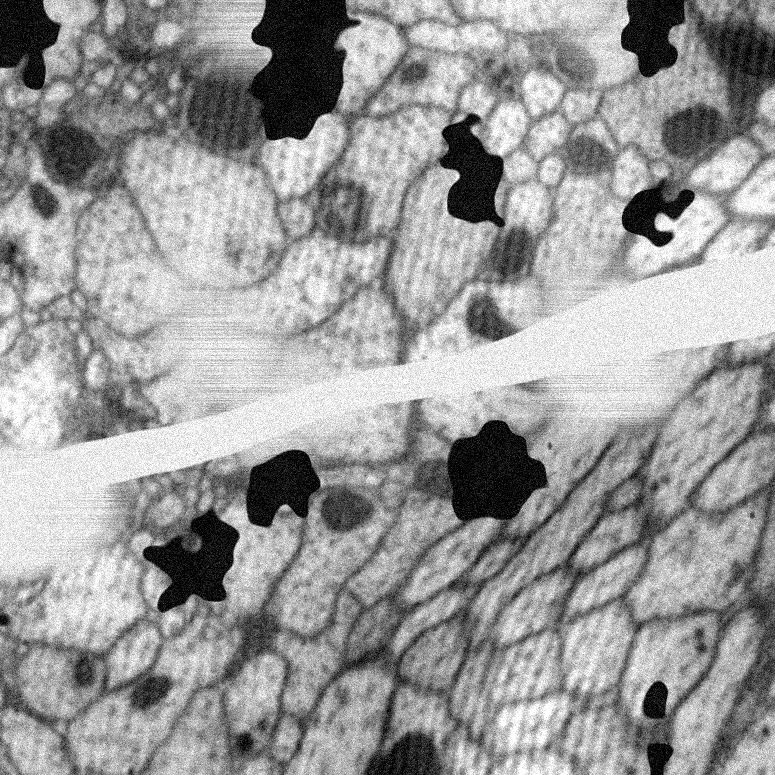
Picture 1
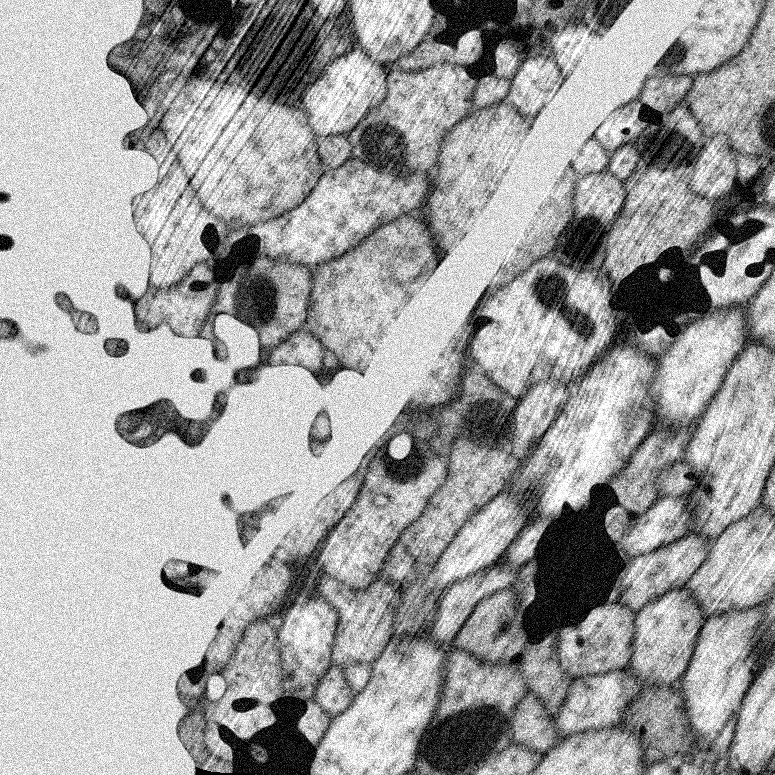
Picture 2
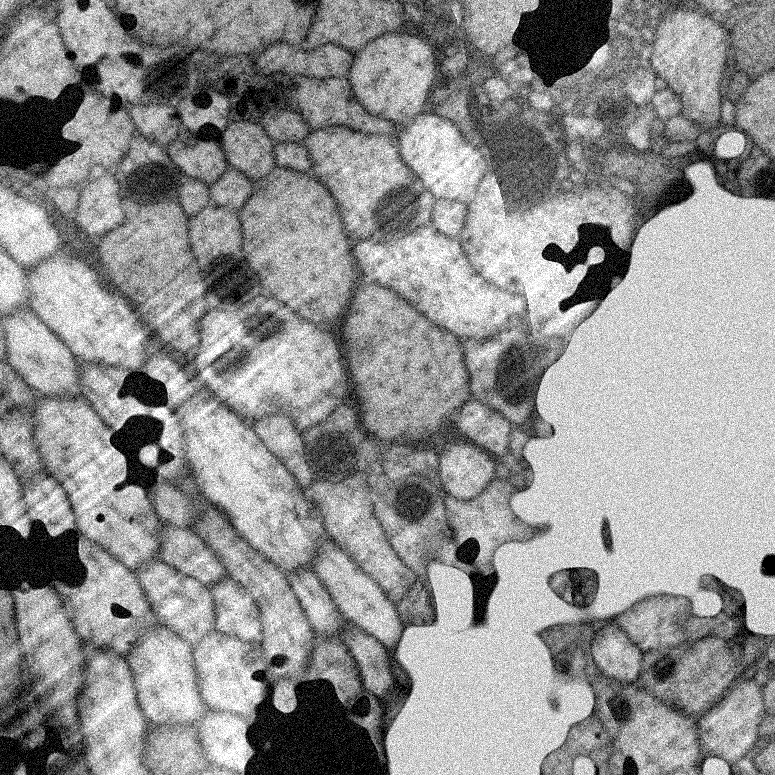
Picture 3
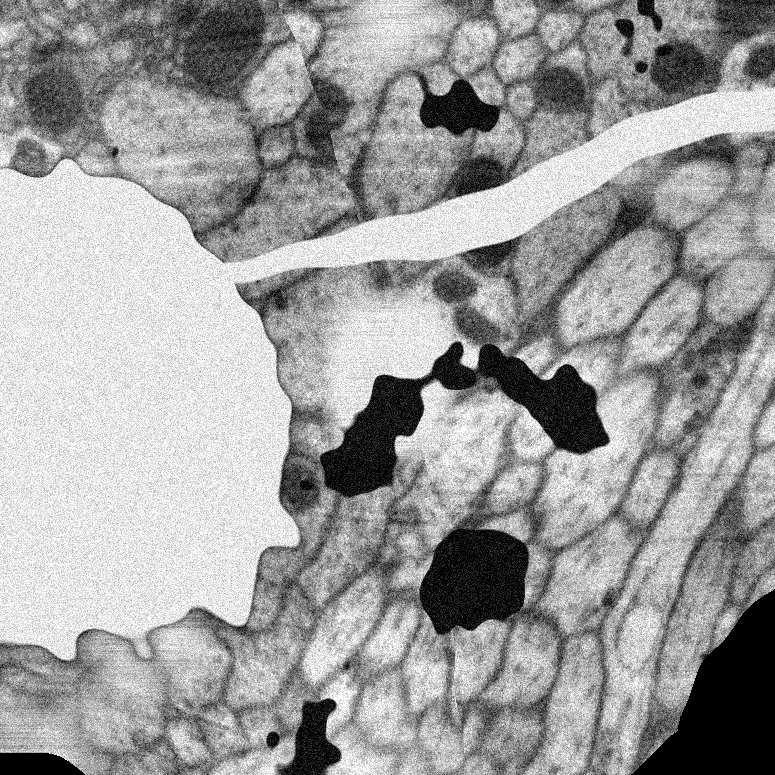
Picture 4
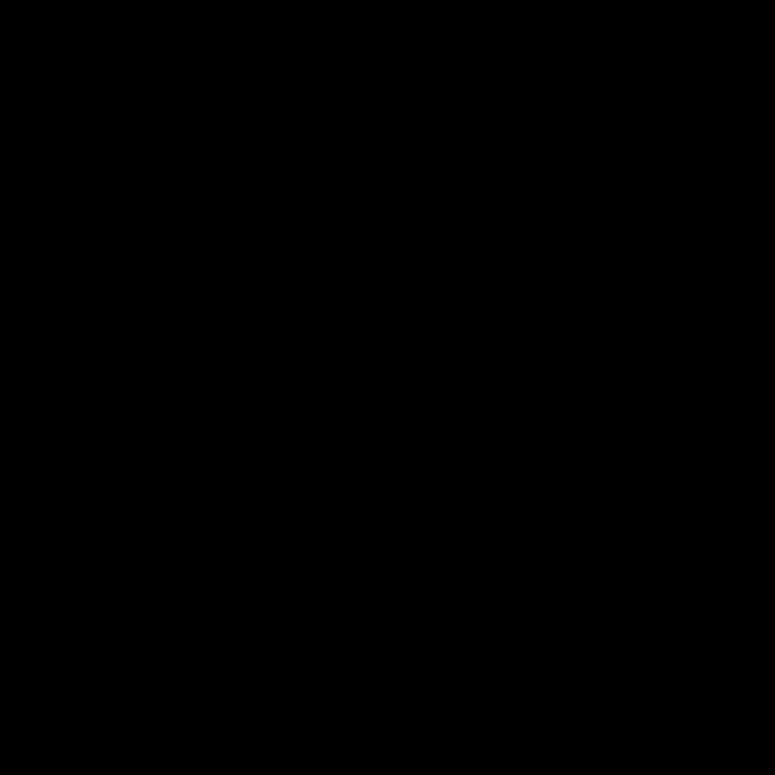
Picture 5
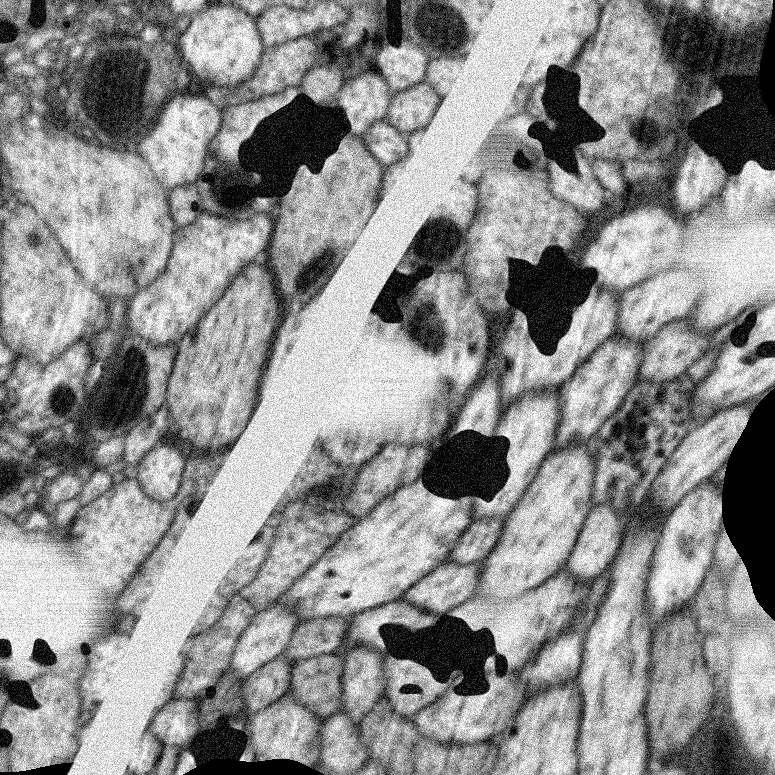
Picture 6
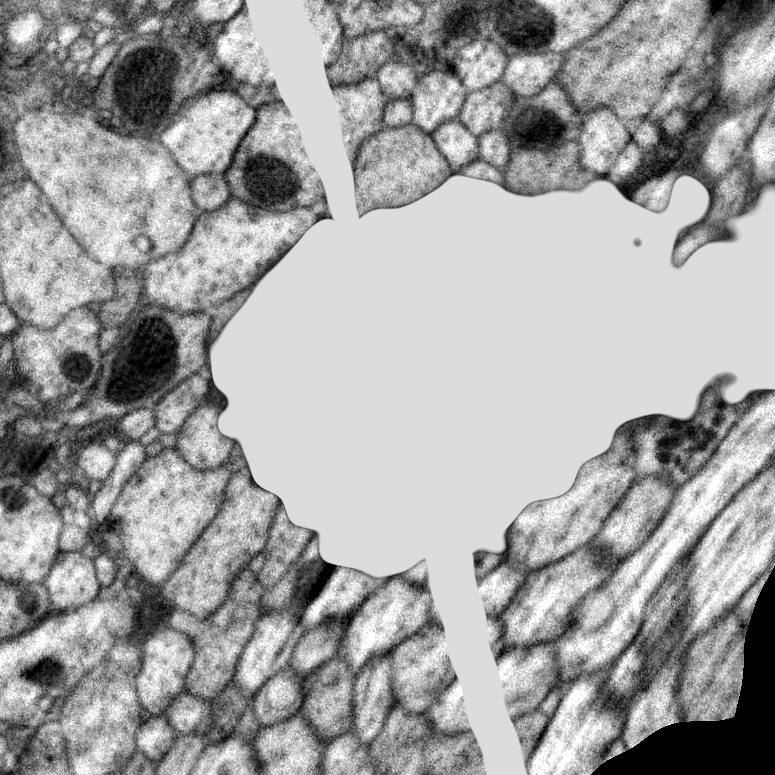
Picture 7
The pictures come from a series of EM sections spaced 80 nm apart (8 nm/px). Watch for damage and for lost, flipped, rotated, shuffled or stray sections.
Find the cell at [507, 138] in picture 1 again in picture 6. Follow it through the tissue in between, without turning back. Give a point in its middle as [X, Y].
[362, 101]

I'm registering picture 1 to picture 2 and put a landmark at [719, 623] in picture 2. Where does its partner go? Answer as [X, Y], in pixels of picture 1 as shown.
[642, 643]

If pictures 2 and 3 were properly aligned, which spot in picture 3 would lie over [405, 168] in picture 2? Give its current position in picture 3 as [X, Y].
[372, 235]

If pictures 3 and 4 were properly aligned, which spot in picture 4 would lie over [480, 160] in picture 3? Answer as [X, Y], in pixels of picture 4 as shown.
[250, 87]

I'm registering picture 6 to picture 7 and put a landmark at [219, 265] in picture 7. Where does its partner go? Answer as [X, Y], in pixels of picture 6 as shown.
[186, 287]

